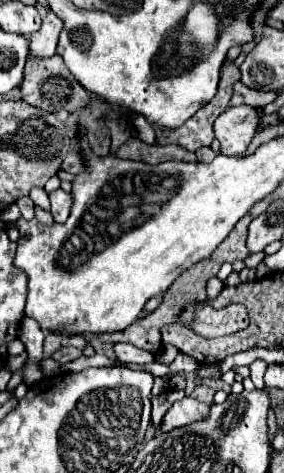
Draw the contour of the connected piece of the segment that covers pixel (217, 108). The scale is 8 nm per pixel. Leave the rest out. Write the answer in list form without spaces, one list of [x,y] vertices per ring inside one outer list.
[[[225,63],[221,69],[221,81],[217,95],[201,107],[191,119],[187,119],[179,129],[159,129],[155,131],[159,145],[177,143],[189,151],[197,151],[203,145],[211,145],[213,141],[213,121],[229,107],[229,99],[233,95],[233,85],[239,81],[239,67],[233,63]]]

